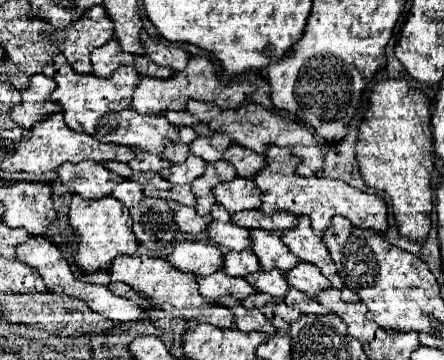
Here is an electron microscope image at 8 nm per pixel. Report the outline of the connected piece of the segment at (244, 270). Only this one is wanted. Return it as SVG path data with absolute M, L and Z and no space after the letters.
M242 250L242 252L226 252L224 254L224 272L228 276L240 276L244 278L250 272L256 272L260 268L258 258L250 252L250 250Z

